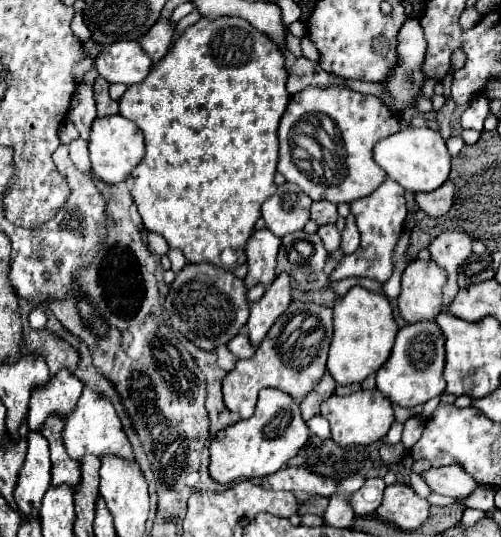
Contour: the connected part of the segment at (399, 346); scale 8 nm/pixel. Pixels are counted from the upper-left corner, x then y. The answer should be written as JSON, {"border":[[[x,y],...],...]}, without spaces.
{"border":[[[434,321],[406,325],[396,335],[396,345],[392,349],[392,355],[376,373],[376,387],[394,405],[400,405],[400,407],[424,405],[432,397],[440,397],[444,393],[444,387],[446,387],[446,381],[442,377],[444,361],[446,361],[444,333]]]}

